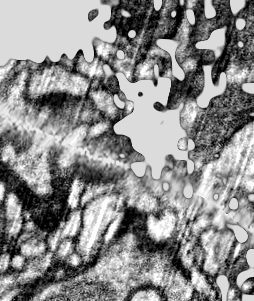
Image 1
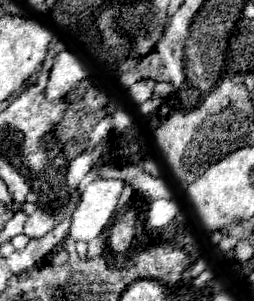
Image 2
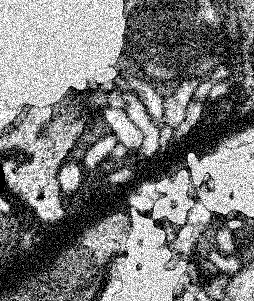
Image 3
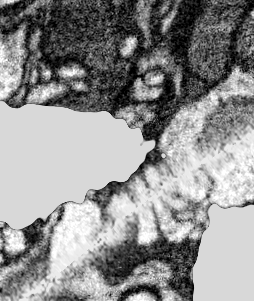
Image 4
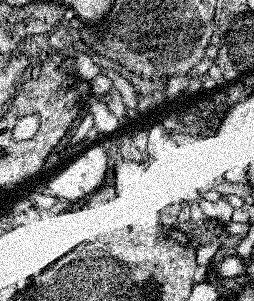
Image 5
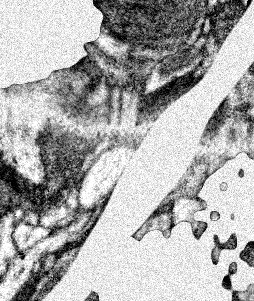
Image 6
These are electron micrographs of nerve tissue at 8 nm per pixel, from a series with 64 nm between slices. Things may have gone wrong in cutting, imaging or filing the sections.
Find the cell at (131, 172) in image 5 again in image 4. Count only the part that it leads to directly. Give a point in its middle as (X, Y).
(148, 232)

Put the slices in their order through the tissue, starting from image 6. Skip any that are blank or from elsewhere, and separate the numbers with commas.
6, 5, 3, 1, 2, 4

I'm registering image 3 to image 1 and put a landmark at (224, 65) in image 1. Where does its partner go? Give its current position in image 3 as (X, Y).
(245, 89)

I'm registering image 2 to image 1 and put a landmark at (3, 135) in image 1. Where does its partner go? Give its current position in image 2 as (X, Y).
(0, 126)

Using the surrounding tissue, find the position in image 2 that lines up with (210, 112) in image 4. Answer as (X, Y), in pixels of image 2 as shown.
(200, 121)

